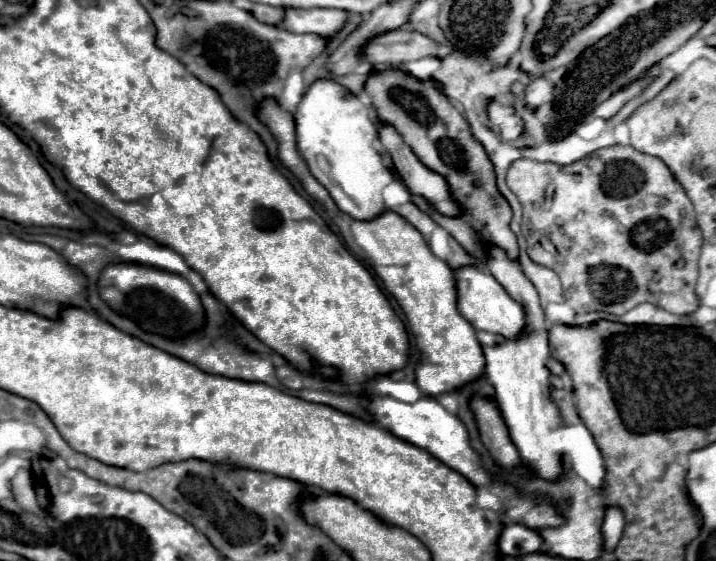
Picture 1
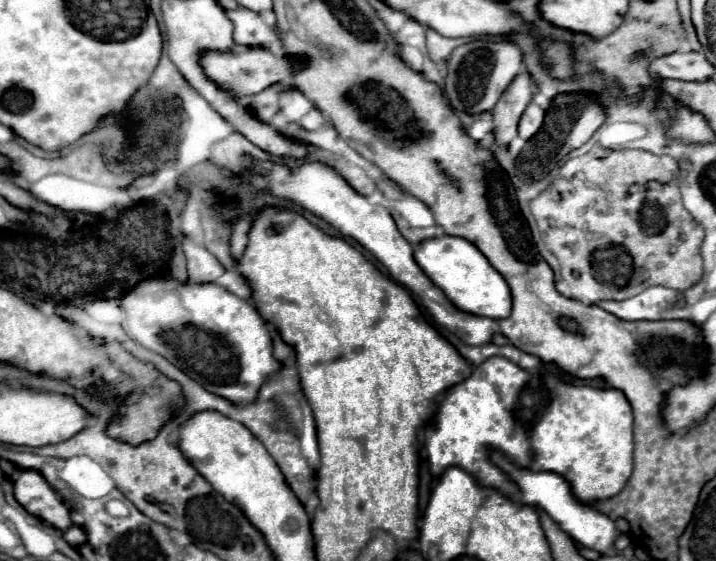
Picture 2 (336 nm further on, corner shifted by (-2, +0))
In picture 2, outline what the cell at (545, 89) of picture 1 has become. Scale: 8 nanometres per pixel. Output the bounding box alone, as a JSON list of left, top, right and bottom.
[519,104,543,138]

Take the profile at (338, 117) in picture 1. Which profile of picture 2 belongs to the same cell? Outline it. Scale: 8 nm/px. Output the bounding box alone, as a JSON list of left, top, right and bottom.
[299,108,325,130]

